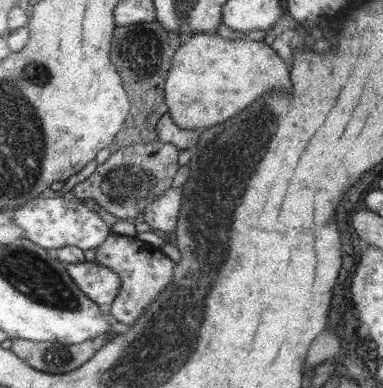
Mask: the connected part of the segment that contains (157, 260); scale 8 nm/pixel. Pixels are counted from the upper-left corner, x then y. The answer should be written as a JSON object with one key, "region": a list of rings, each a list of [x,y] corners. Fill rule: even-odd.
{"region":[[[112,233],[103,245],[97,247],[95,256],[98,264],[114,269],[122,277],[122,290],[111,304],[111,314],[129,327],[135,324],[147,306],[157,299],[157,295],[161,294],[173,279],[175,262],[163,254],[160,248],[141,242],[137,237]]]}

